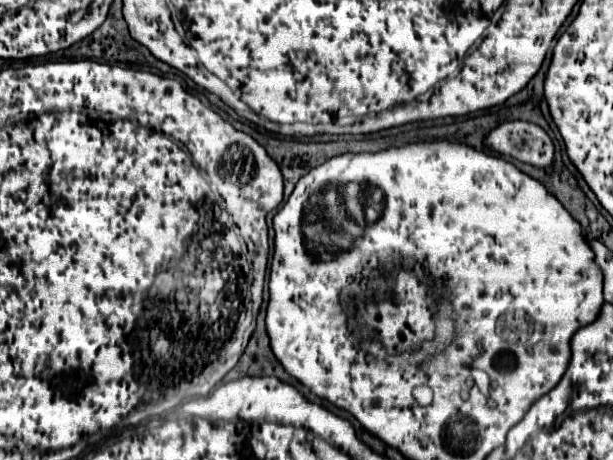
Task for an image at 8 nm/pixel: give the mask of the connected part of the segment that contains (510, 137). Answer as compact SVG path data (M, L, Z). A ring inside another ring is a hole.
M505 122L491 130L485 144L499 154L511 156L519 162L545 168L553 162L553 142L543 128L531 122Z

